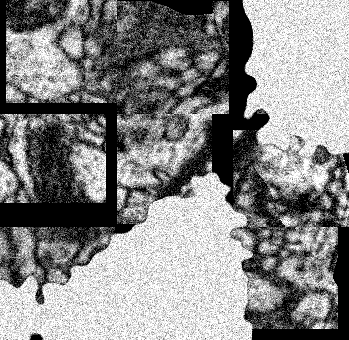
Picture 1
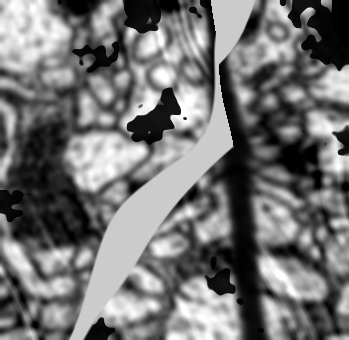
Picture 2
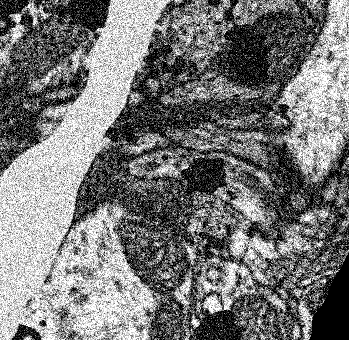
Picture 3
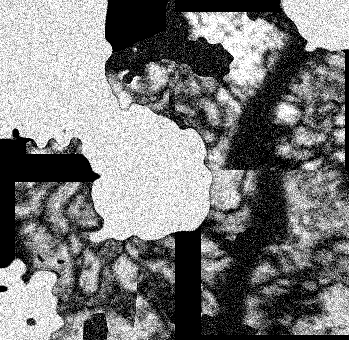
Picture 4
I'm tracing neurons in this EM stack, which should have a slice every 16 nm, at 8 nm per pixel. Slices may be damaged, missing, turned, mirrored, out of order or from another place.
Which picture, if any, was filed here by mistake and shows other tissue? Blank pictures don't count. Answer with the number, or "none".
3

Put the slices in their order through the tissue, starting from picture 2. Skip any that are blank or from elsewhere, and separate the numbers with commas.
2, 4, 1

